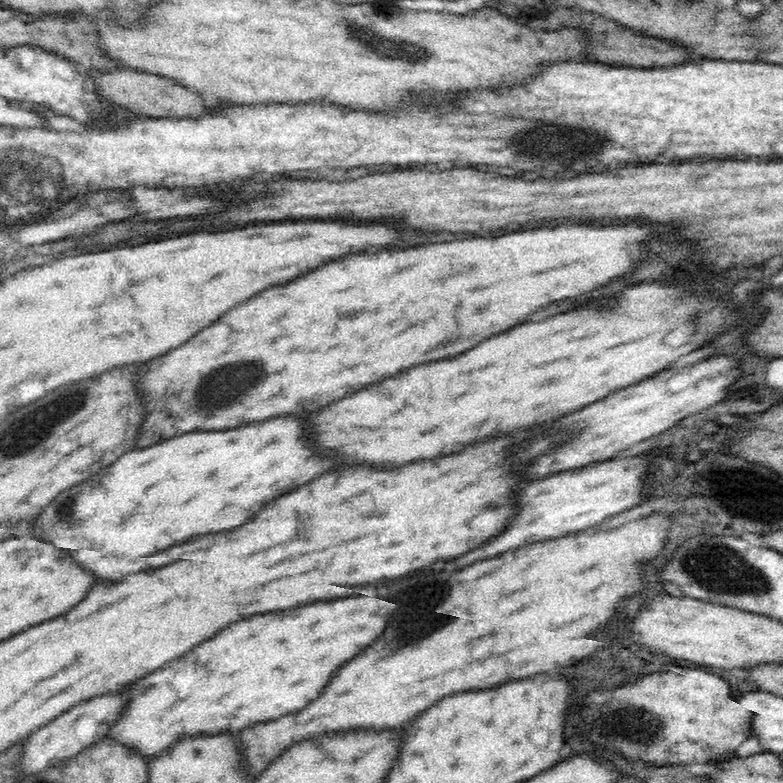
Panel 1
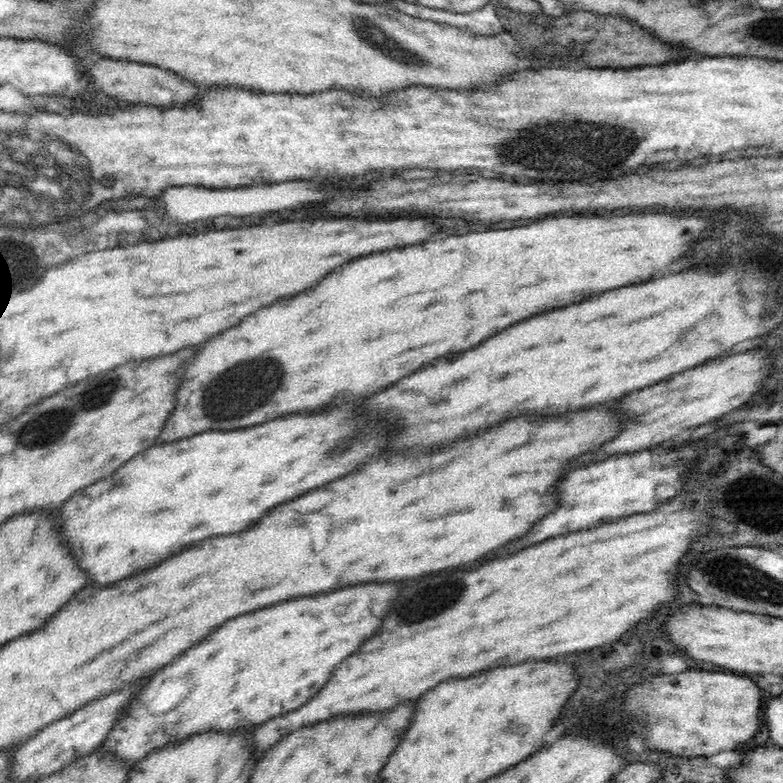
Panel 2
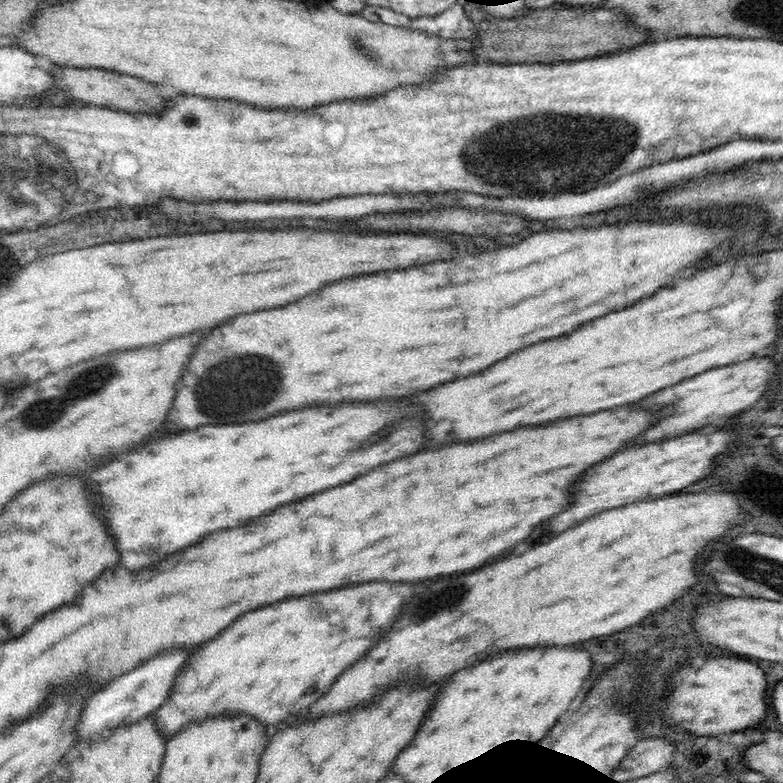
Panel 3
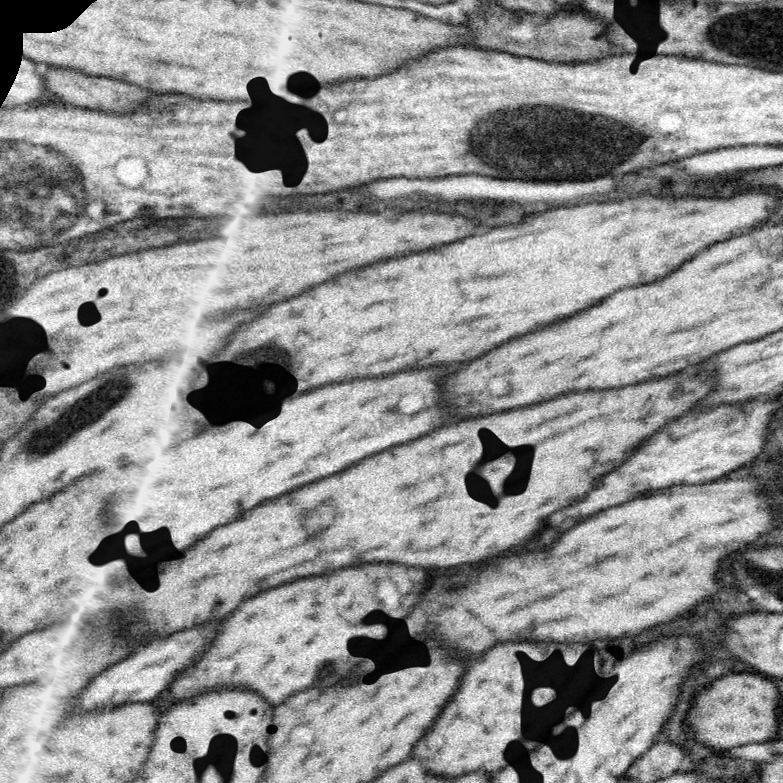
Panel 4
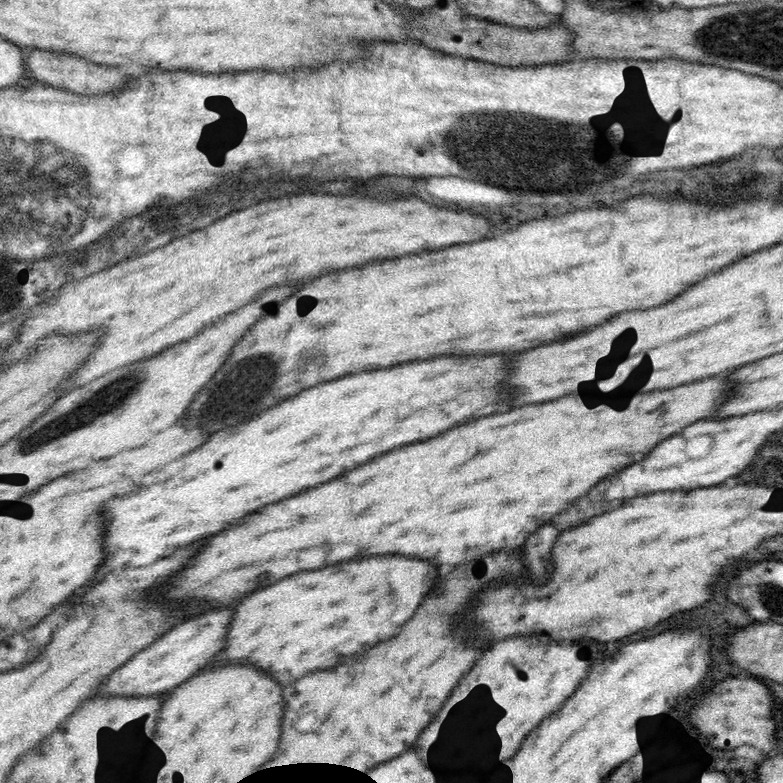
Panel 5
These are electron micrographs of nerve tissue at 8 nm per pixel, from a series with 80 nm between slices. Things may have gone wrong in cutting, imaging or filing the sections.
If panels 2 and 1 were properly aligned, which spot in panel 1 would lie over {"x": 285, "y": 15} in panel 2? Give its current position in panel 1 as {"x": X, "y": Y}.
{"x": 271, "y": 24}

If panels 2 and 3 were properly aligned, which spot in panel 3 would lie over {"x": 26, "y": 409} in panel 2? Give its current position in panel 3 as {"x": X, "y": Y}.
{"x": 15, "y": 398}

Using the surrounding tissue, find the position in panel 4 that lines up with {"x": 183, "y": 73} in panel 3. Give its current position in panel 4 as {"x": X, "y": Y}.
{"x": 184, "y": 76}

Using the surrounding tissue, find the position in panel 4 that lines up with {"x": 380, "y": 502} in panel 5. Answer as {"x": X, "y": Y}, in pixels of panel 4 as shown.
{"x": 373, "y": 502}

